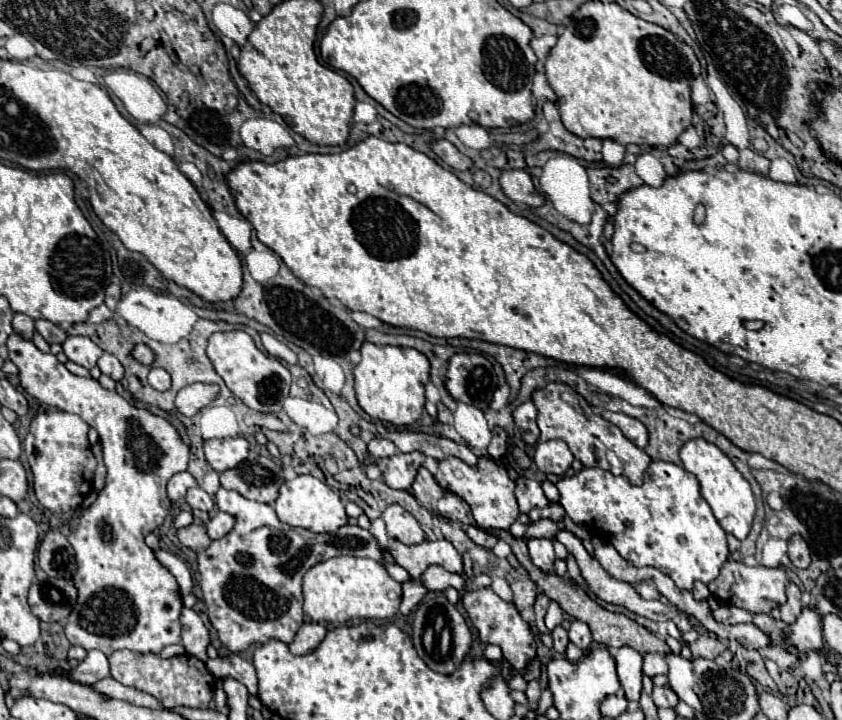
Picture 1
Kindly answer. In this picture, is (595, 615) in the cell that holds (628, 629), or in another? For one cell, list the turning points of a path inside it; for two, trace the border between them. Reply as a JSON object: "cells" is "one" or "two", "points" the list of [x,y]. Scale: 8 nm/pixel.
{"cells":"one","points":[[628,627]]}

